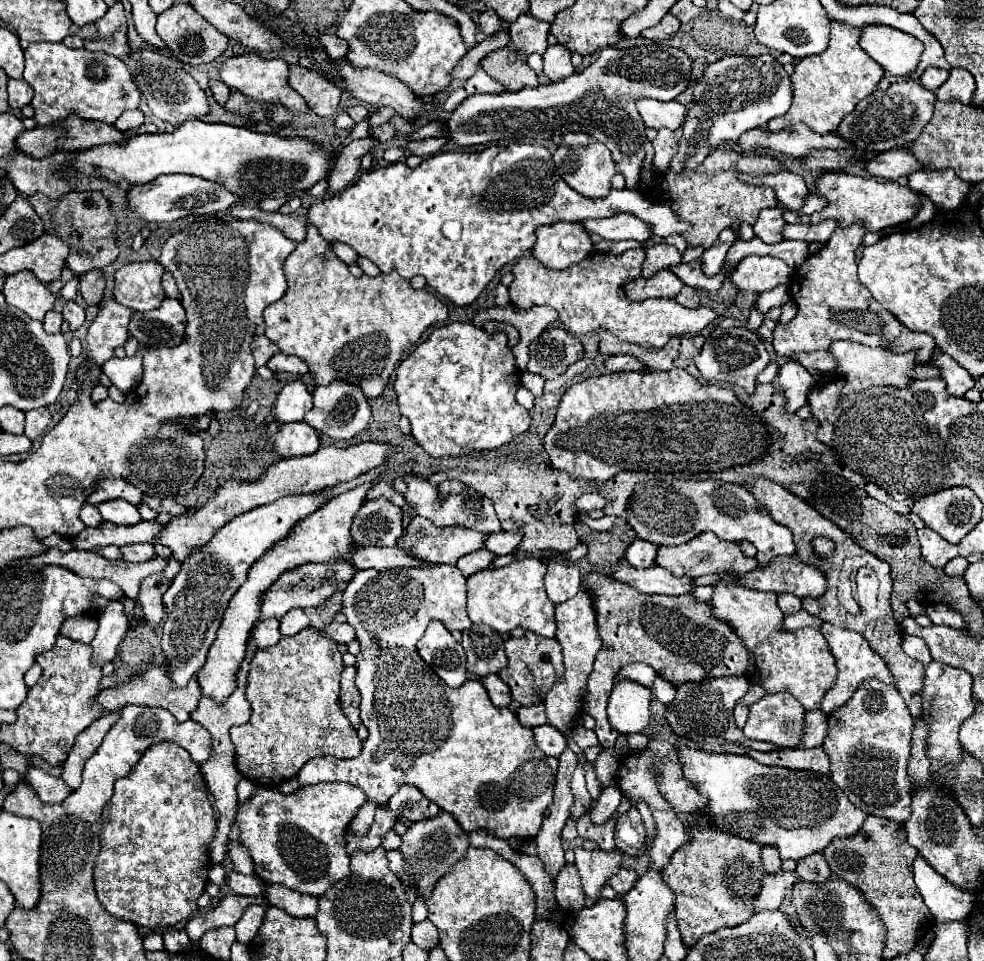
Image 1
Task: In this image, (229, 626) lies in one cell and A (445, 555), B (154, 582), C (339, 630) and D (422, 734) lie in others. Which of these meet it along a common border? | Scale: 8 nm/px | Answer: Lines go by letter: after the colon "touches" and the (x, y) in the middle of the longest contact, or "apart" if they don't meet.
A: touches (412, 554)
B: apart
C: apart
D: touches (394, 567)

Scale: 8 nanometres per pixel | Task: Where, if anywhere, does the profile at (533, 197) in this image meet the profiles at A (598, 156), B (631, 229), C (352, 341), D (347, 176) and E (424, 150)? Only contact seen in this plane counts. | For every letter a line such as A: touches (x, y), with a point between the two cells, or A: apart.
A: touches (573, 188)
B: touches (623, 212)
C: touches (319, 234)
D: touches (344, 189)
E: touches (433, 154)

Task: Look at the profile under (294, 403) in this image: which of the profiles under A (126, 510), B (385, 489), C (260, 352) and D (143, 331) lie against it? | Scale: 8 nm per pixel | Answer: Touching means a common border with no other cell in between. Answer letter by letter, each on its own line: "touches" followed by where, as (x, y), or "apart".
A: apart
B: apart
C: apart
D: apart

